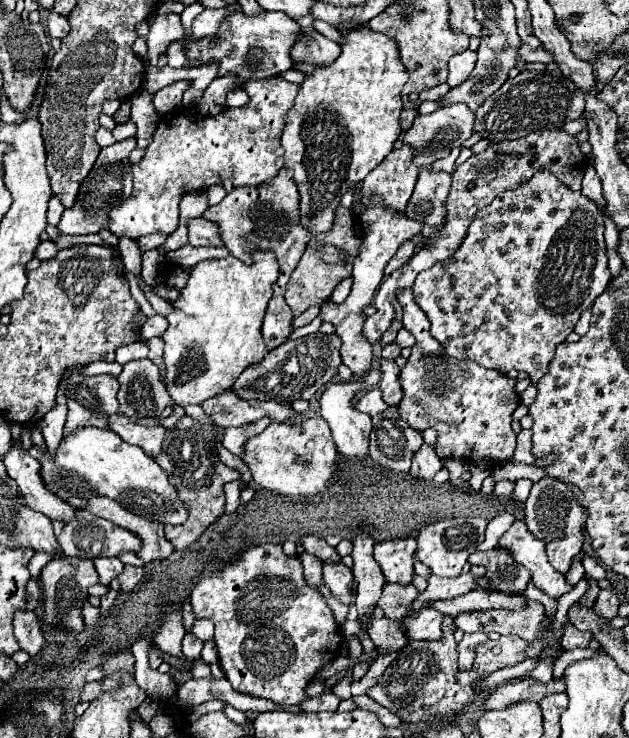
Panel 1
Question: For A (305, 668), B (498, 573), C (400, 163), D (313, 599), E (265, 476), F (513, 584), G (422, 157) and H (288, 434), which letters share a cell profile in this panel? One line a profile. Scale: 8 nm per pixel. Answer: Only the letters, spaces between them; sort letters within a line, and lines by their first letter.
A D
B F
C
E H
G

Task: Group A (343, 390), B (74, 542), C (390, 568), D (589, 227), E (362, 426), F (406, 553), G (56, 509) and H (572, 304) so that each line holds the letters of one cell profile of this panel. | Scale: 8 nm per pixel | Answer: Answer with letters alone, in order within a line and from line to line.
A E
B
C F
D H
G

